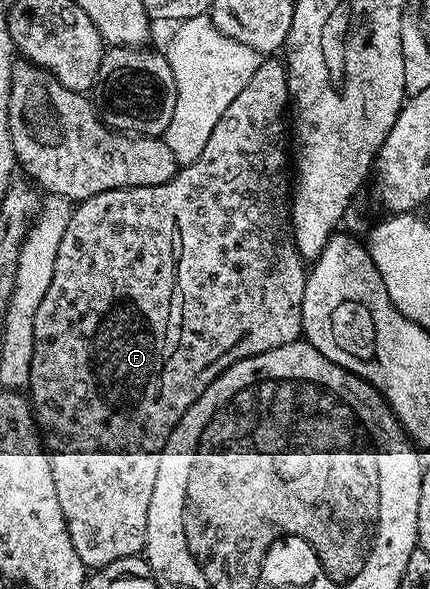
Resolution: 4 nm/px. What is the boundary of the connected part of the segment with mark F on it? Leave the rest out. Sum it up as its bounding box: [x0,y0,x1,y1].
[29,57,308,569]

